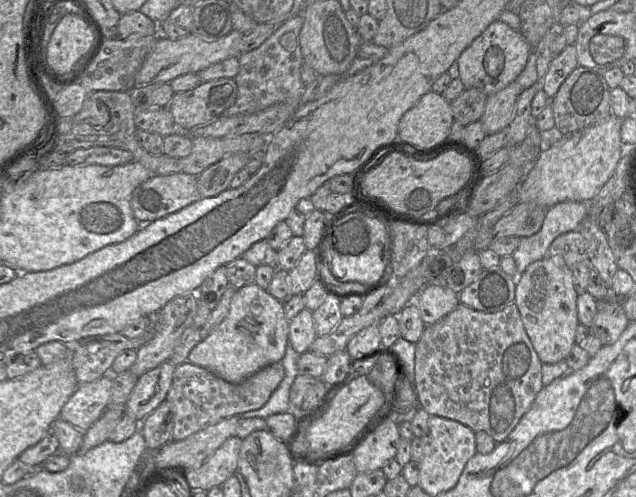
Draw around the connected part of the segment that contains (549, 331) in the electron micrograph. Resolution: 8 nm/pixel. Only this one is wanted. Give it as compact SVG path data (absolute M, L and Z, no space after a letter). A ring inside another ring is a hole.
M548 256L531 263L516 279L514 303L542 363L554 364L565 360L576 343L579 325L577 298L571 269Z

